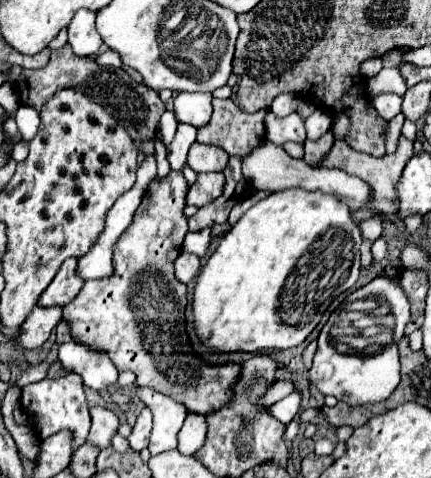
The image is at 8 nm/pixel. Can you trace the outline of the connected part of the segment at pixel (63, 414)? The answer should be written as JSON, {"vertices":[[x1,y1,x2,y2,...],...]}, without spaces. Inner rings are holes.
{"vertices":[[65,374,61,378,49,380,45,378,37,384,29,384,21,390,21,408,35,418,35,426,39,426,37,436,39,440,57,434,61,430,69,430,73,440,73,452,85,442,89,426,91,426,91,416,89,416,89,408,87,408,87,400,83,394,83,380,75,374]]}

